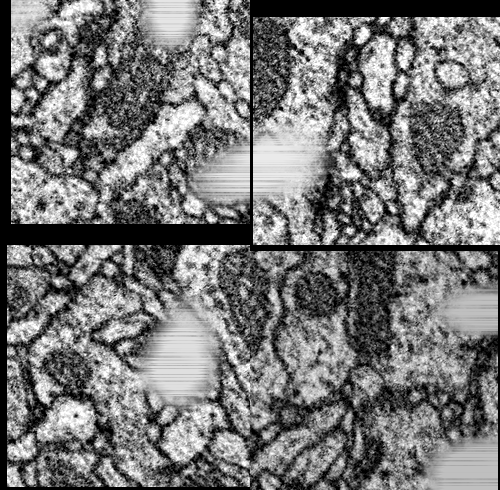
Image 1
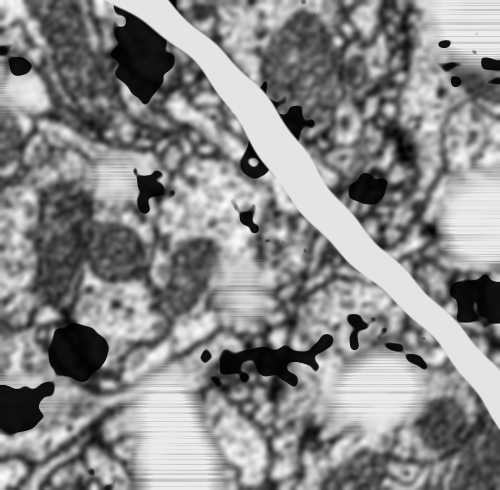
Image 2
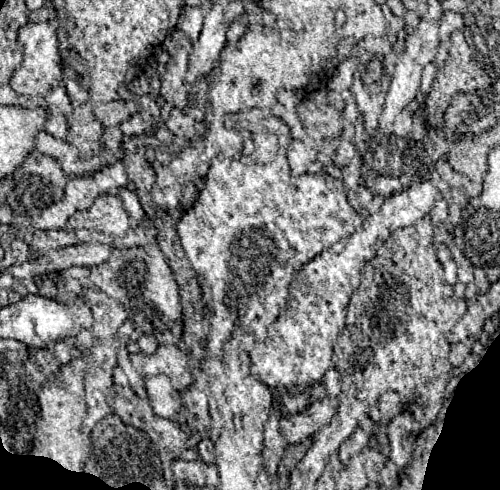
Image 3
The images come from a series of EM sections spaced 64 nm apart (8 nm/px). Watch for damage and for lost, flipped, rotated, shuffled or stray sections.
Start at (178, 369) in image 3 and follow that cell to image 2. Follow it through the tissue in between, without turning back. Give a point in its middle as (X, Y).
(240, 444)

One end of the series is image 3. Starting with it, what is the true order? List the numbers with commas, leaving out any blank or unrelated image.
3, 1, 2

